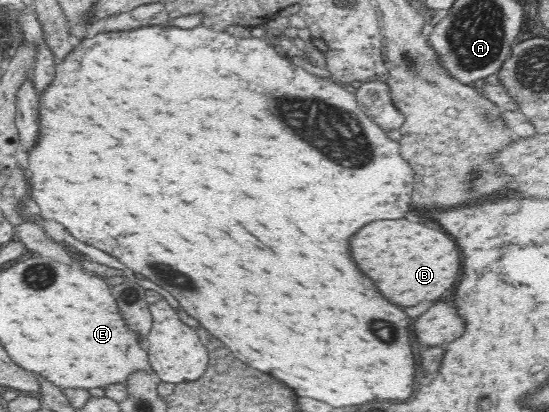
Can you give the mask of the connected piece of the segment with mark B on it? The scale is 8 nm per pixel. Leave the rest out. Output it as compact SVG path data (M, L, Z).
M377 220L351 238L351 256L357 268L369 276L381 296L397 306L417 306L421 300L437 300L459 280L461 258L455 242L439 230L409 220Z

